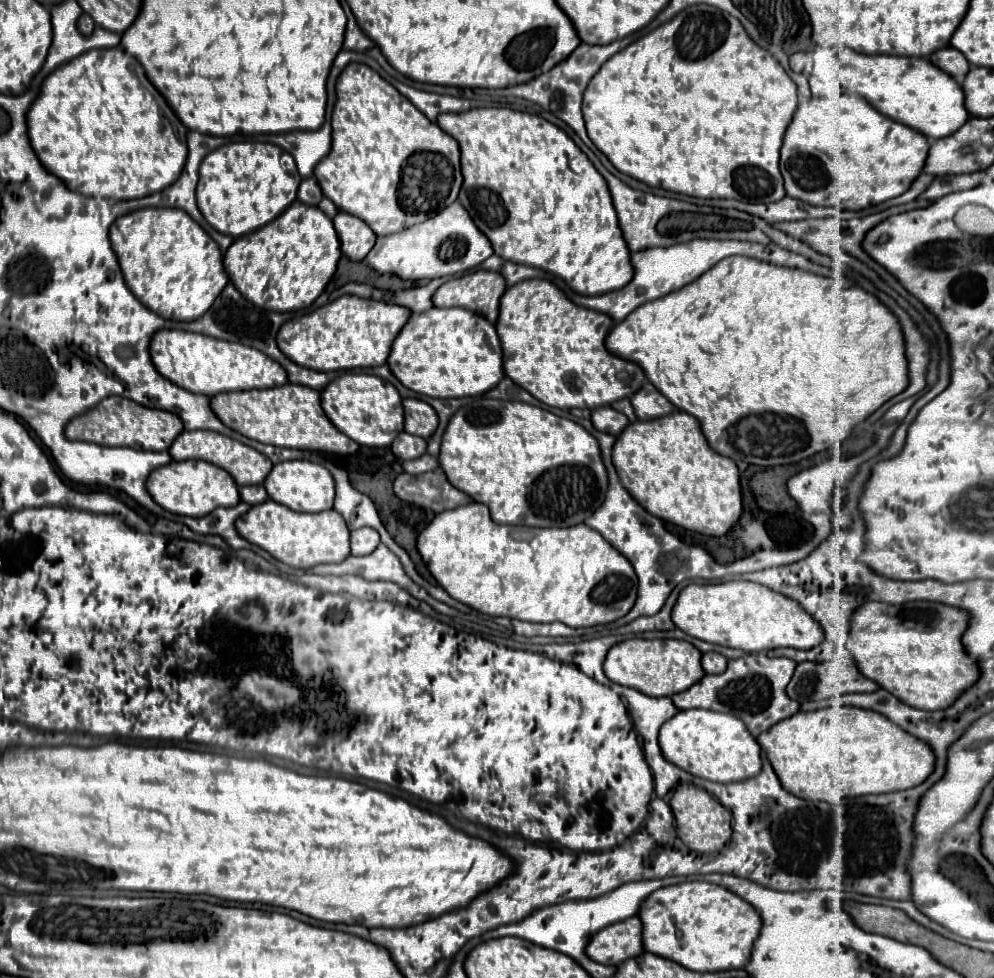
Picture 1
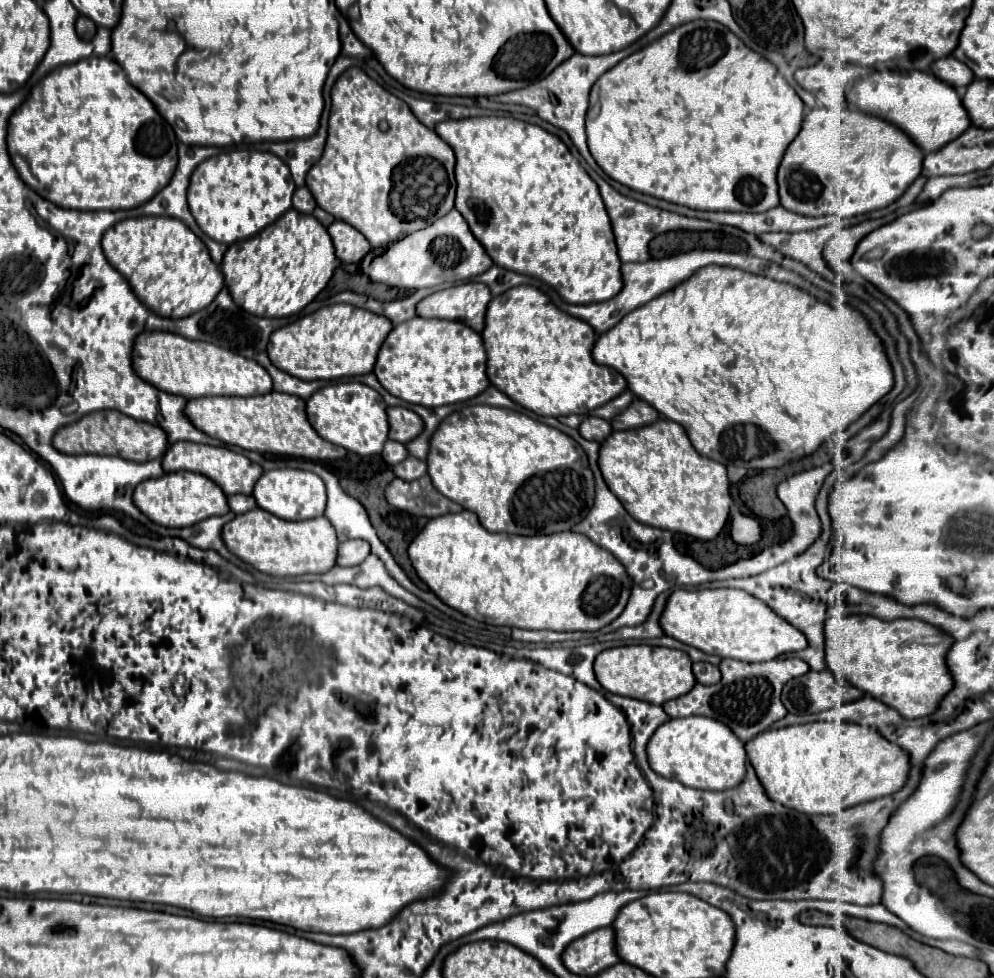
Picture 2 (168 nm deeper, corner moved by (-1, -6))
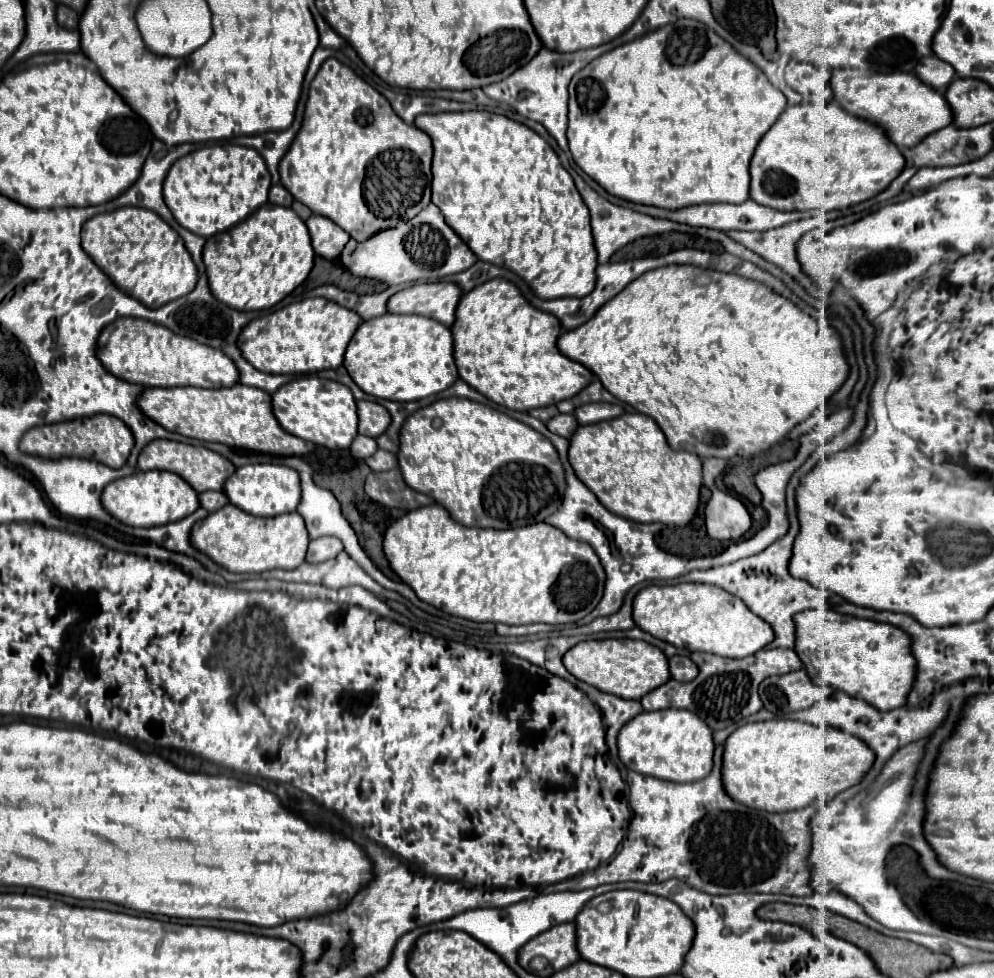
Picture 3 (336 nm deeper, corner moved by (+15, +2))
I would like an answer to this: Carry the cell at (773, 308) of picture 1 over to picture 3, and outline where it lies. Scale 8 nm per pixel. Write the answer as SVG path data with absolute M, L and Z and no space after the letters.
M690 264L664 266L664 268L656 268L656 270L642 274L640 278L630 282L626 286L626 290L616 294L614 300L604 304L584 326L578 326L576 330L570 330L570 332L562 332L558 336L556 346L564 356L568 356L574 362L580 362L590 372L594 372L600 378L602 386L612 396L630 404L636 412L654 418L656 424L660 426L660 430L664 432L672 450L686 450L700 458L724 458L724 460L734 458L734 456L750 458L758 452L772 448L774 444L782 442L796 424L800 424L814 410L818 410L822 406L822 402L826 400L826 396L832 396L844 384L844 380L848 376L848 364L840 350L840 338L830 326L826 330L822 330L822 334L820 334L820 328L812 316L804 314L790 300L778 296L776 292L772 292L770 288L766 288L760 282L754 282L754 280L748 280L748 278L742 278L736 274L724 274L724 272L716 272L716 270L696 268Z

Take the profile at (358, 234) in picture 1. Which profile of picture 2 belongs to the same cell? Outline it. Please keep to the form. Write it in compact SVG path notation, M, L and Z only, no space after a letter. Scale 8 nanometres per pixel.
M336 220L334 224L330 224L328 234L330 234L332 242L334 242L336 256L342 262L356 264L370 250L370 242L364 238L364 234L360 234L360 230L356 230L354 226L350 226L350 224L342 222L342 220Z

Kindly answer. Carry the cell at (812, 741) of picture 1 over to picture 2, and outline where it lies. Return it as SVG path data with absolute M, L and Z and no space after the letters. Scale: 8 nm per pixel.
M810 722L766 730L746 744L746 752L766 794L770 794L772 800L804 814L840 814L850 806L884 798L900 790L900 786L908 780L908 752L900 750L900 746L892 746L892 742L888 742L882 734L876 734L870 726L854 722Z

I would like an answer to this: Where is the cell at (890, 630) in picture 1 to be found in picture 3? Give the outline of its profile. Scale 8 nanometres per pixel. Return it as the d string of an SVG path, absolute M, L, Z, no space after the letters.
M804 610L794 616L796 654L808 676L824 686L860 698L876 710L904 706L916 674L916 660L910 650L910 636L896 626L862 620L834 610Z

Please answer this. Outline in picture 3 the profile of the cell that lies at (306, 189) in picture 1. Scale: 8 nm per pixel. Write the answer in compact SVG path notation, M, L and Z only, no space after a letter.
M276 184L270 188L268 192L268 202L272 204L278 204L278 206L290 206L292 204L292 194L282 186L282 184Z

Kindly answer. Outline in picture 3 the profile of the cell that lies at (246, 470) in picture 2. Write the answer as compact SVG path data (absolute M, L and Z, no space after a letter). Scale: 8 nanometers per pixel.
M152 440L148 446L144 446L144 450L138 456L138 470L142 470L142 472L148 472L148 470L174 472L180 478L184 478L200 494L206 490L222 490L226 478L232 476L236 468L230 460L226 460L224 456L220 456L208 448L190 446L190 444L182 444L182 442L174 442L174 440Z

